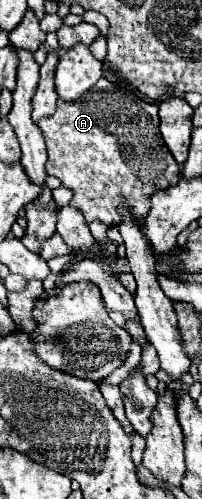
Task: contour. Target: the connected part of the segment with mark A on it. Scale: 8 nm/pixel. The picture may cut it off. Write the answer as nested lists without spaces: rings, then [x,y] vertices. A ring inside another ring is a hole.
[[[101,77],[93,85],[93,89],[89,89],[89,93],[81,97],[81,101],[69,103],[59,99],[55,115],[37,123],[47,143],[47,173],[59,177],[61,183],[73,191],[73,199],[69,201],[69,205],[79,209],[87,223],[101,221],[109,227],[119,225],[121,205],[125,205],[133,217],[141,219],[149,209],[149,193],[153,193],[155,189],[167,189],[169,185],[175,185],[179,181],[181,169],[163,143],[157,111],[159,109],[155,103],[147,103],[131,87],[123,87]]]

